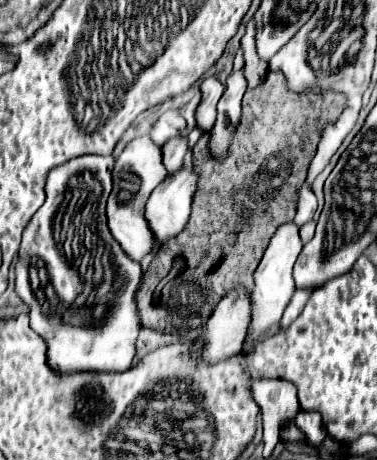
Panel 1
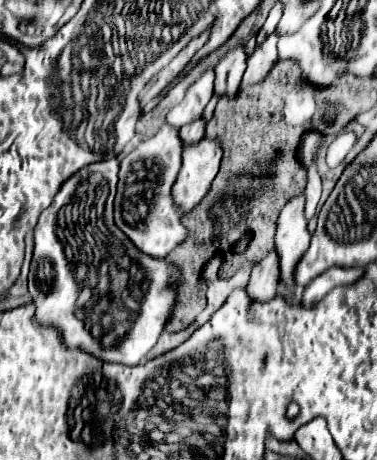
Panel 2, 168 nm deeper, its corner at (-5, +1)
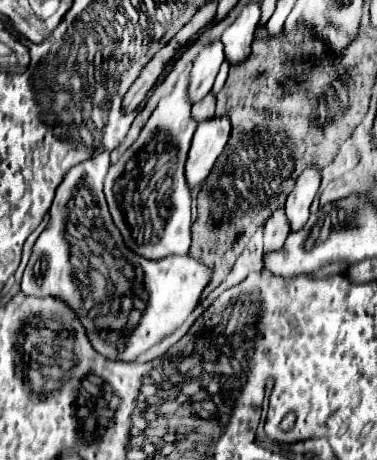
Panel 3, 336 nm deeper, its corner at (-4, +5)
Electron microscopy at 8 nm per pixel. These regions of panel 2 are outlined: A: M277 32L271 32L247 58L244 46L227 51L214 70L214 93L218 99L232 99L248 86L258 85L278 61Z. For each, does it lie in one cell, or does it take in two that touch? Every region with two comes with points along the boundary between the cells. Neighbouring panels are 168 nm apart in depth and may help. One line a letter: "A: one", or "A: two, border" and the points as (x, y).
A: two, border (247, 58), (238, 87), (240, 90)

